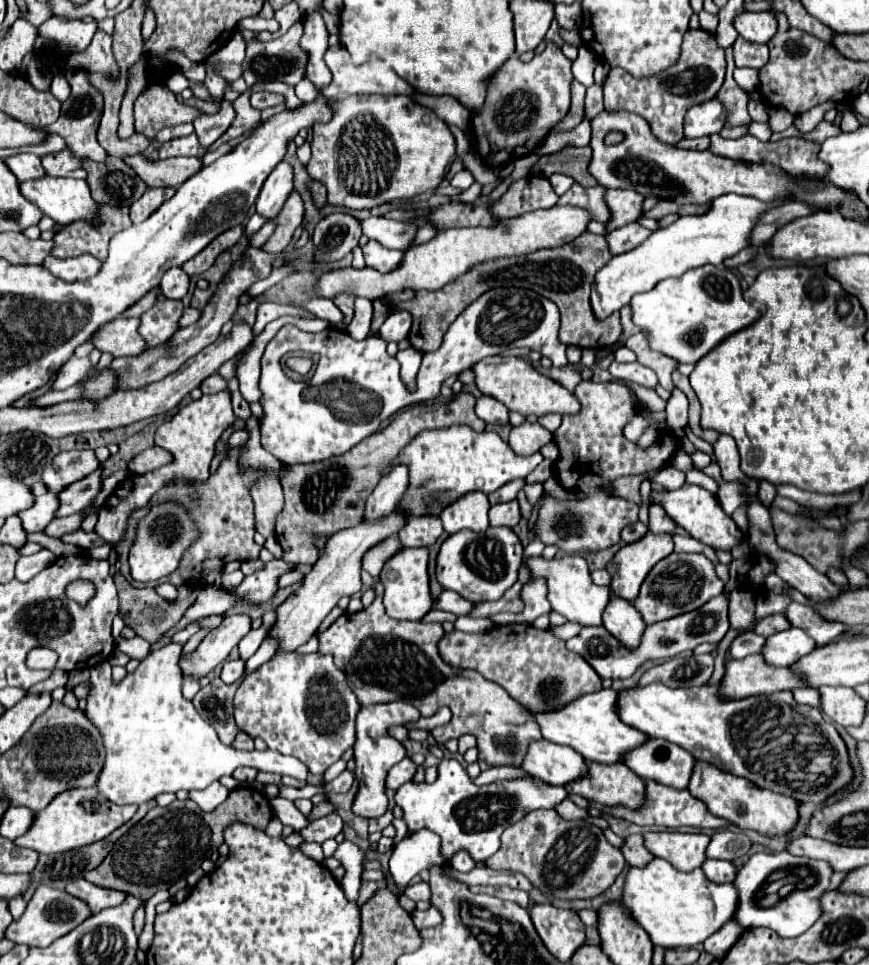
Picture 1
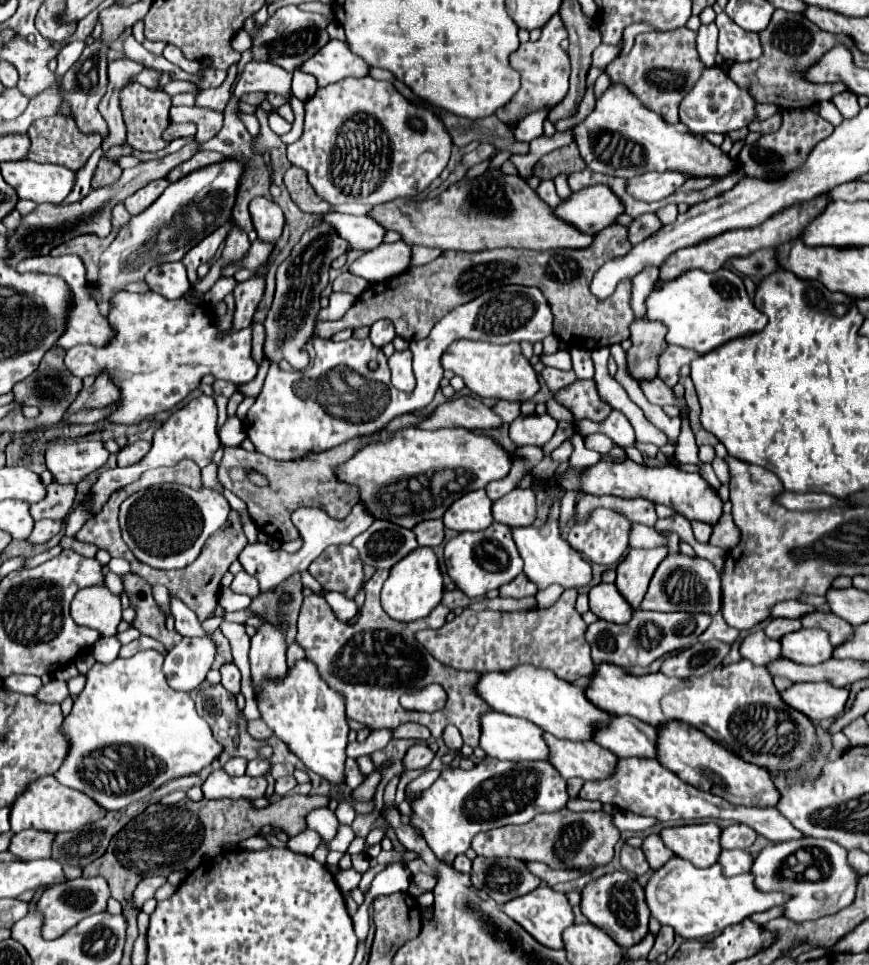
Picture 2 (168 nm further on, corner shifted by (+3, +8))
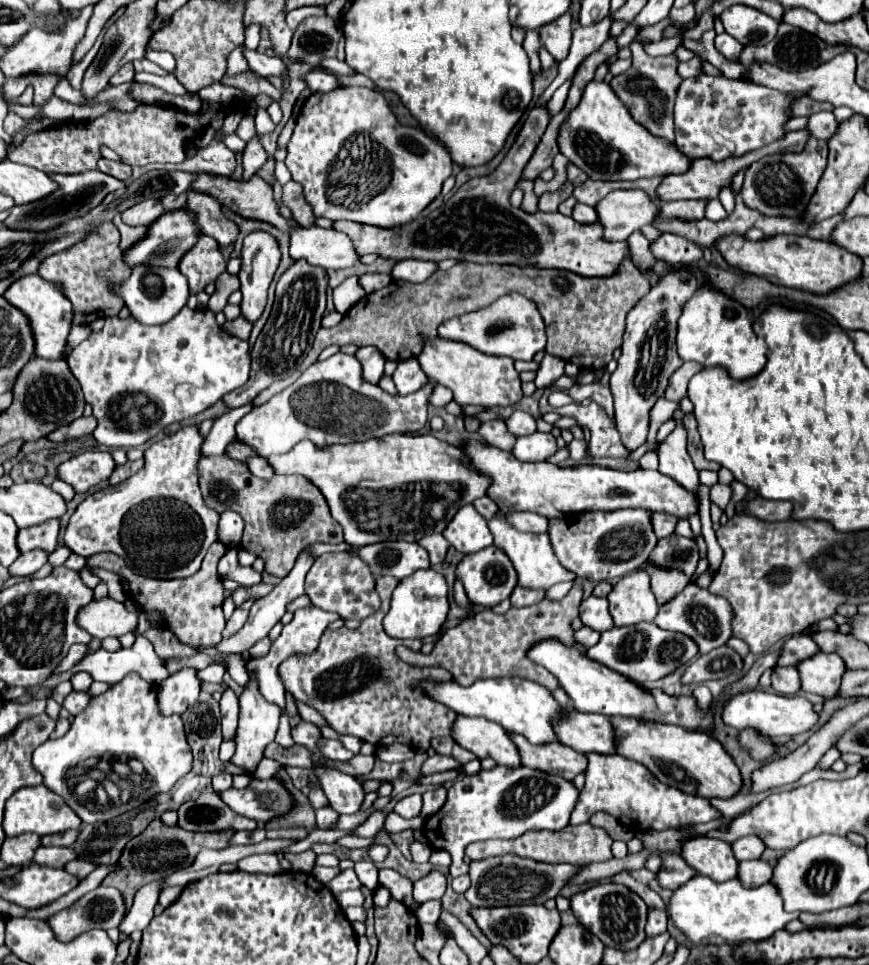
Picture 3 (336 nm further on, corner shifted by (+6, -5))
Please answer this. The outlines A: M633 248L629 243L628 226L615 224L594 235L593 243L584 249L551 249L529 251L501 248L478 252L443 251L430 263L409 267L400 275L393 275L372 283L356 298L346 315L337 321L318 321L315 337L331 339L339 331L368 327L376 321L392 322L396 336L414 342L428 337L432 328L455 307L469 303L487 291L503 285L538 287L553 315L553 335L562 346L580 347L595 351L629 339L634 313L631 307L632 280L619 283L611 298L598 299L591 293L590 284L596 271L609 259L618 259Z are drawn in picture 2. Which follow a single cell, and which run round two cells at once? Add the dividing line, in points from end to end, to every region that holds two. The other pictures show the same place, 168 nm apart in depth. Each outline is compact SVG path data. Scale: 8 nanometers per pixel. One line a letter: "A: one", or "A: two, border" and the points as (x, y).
A: one

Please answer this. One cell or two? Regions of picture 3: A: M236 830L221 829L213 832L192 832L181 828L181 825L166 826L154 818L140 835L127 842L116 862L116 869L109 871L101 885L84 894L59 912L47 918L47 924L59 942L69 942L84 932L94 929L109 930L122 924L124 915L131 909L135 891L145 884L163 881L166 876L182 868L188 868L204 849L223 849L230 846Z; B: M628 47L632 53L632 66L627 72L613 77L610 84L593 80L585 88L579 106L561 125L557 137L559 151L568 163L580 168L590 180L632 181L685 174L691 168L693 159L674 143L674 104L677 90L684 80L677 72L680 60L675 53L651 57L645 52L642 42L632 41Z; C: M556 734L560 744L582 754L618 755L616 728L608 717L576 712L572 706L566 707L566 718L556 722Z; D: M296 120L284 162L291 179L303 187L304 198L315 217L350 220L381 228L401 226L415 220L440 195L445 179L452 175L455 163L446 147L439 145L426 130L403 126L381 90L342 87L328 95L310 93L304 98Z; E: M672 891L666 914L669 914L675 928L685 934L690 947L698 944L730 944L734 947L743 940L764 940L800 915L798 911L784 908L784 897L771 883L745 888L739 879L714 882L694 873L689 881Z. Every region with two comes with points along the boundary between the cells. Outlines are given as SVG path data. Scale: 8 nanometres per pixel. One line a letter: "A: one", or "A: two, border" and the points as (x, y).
A: two, border (101, 885), (114, 886), (120, 892), (126, 912)
B: two, border (610, 84), (613, 93), (635, 120), (655, 135), (673, 142)
C: one
D: one
E: one

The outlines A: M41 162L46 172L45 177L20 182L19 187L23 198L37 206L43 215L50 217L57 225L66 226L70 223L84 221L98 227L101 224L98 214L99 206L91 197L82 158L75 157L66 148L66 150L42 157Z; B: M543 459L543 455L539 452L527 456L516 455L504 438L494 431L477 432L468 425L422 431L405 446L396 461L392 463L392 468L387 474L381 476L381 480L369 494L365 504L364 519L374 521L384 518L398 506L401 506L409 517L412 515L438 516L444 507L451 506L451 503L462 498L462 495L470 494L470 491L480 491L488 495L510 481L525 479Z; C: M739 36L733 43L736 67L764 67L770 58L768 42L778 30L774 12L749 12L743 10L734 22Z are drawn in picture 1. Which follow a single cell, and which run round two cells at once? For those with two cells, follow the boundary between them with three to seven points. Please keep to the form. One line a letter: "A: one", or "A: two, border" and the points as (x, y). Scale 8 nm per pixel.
A: two, border (45, 174), (65, 177), (85, 179)
B: two, border (392, 466), (403, 463), (408, 470), (408, 485), (399, 500), (400, 505)
C: two, border (739, 36), (752, 42), (767, 44)

